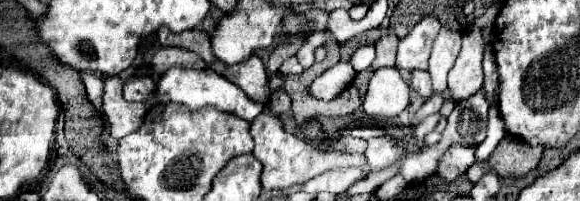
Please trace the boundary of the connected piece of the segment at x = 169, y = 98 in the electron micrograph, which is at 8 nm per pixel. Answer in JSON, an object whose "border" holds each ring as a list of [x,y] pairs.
{"border":[[[170,68],[162,74],[162,78],[156,82],[156,90],[154,94],[150,96],[150,100],[158,102],[158,104],[166,104],[166,102],[178,102],[178,104],[184,104],[188,106],[190,110],[200,110],[200,108],[206,108],[206,106],[214,106],[218,108],[220,112],[228,112],[228,114],[234,114],[238,118],[244,118],[248,122],[252,122],[254,116],[258,116],[264,106],[260,102],[254,102],[250,100],[242,88],[234,86],[230,80],[226,80],[224,76],[216,74],[214,70],[210,68],[204,68],[204,70],[186,70],[186,68]]]}

